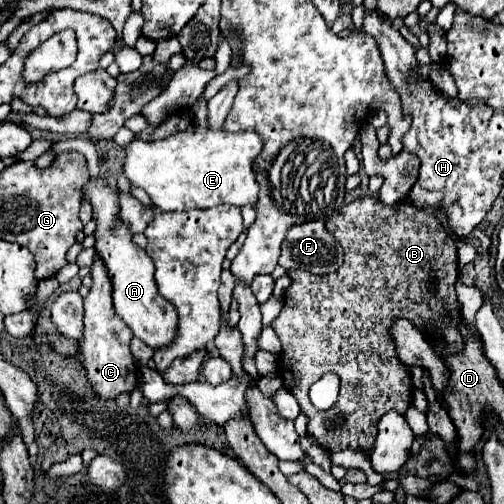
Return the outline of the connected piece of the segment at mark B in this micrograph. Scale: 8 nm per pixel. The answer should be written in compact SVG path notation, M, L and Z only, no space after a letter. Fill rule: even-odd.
M371 196L357 198L345 204L343 208L335 210L325 220L325 226L327 232L335 236L335 240L339 240L339 244L343 246L345 252L343 266L335 274L327 274L327 276L317 276L303 270L289 272L293 284L285 292L285 306L281 314L271 324L281 342L277 368L285 388L297 398L303 414L309 420L307 434L313 436L321 448L325 448L327 452L337 452L351 446L369 452L373 446L379 418L389 410L397 410L399 414L405 414L407 406L411 404L411 388L413 388L411 376L405 364L399 362L393 338L389 334L393 320L407 318L424 335L435 330L435 334L447 340L447 352L459 352L459 348L463 348L463 338L457 328L459 302L455 296L455 280L459 274L457 248L449 232L433 214L423 212L413 204L405 204L399 210L393 210L391 206L385 206ZM431 274L435 278L435 290L427 286ZM447 312L453 314L453 322L449 324L445 322ZM325 372L335 372L341 376L341 392L333 408L321 412L309 402L307 390ZM341 416L343 416L343 424L333 426L333 422Z

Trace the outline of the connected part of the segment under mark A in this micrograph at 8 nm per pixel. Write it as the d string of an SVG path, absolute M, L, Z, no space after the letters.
M89 178L89 182L81 188L81 192L83 192L83 200L89 202L93 208L93 220L97 222L95 250L99 260L105 264L107 276L111 278L113 306L117 316L147 346L161 348L171 344L175 336L177 312L171 302L167 302L165 298L157 294L157 282L155 282L155 270L153 270L155 266L151 258L147 258L147 252L133 242L129 224L121 220L121 206L119 206L117 192L109 188L105 178Z

